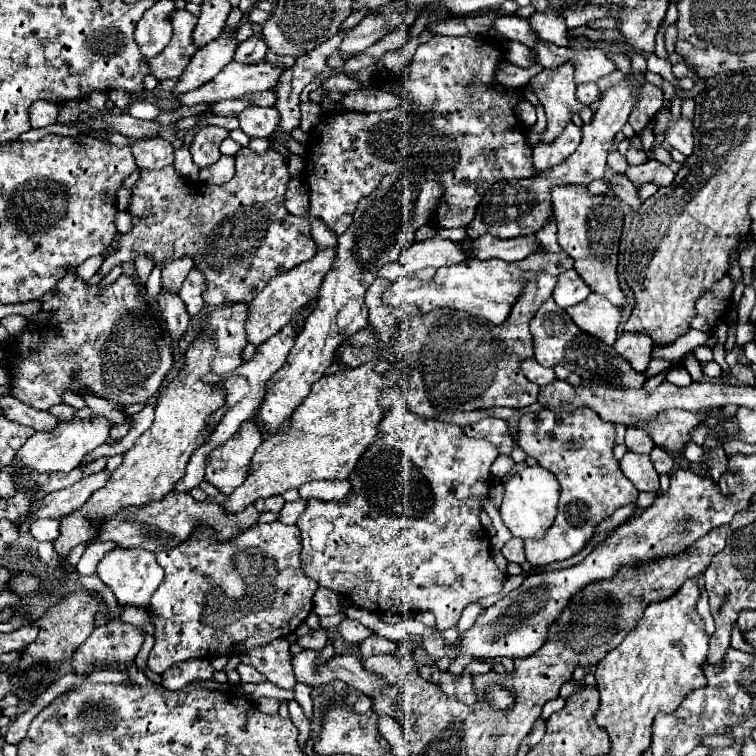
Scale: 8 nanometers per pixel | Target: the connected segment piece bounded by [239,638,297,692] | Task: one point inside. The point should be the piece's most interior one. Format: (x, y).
(273, 661)

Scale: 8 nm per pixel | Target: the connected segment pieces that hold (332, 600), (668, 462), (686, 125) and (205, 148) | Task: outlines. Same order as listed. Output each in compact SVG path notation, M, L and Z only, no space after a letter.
M319 588L313 594L313 612L317 616L333 616L333 614L345 614L345 604L341 602L341 596L331 592L329 588Z
M655 446L653 450L651 450L651 462L653 462L653 466L655 466L655 470L659 472L659 474L669 474L671 470L673 470L673 456L667 452L667 450L663 450L663 448L659 448L659 446Z
M683 114L677 120L671 120L665 130L665 140L679 150L681 154L689 156L693 152L693 122L687 120Z
M205 126L201 128L195 138L193 138L193 144L189 146L191 150L191 156L193 156L193 162L199 166L199 168L207 168L211 166L213 162L219 160L219 144L221 140L225 140L229 134L225 128L219 128L219 126Z

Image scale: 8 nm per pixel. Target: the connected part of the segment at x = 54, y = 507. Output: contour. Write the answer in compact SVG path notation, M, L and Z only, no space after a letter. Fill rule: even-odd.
M99 470L95 474L83 476L79 482L75 482L69 488L47 494L43 498L41 508L35 514L31 514L31 520L35 520L35 518L59 518L59 516L71 514L73 510L81 508L85 504L85 500L95 490L105 486L105 482L109 482L109 478L111 478L109 470Z

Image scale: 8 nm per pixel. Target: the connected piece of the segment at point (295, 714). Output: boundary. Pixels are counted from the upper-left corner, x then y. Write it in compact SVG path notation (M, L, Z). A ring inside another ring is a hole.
M289 700L287 702L287 706L289 706L289 714L291 714L291 720L293 720L293 724L297 726L297 730L299 730L299 744L301 746L305 746L305 740L309 738L309 720L305 718L305 714L303 714L303 708L299 706L299 702L297 700Z

